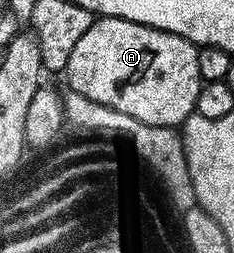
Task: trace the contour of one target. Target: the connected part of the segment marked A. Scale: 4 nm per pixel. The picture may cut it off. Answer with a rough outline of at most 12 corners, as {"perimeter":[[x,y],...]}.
{"perimeter":[[99,16],[66,85],[179,128],[204,84],[198,46]]}

